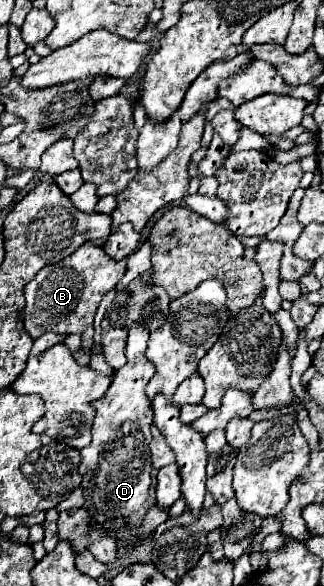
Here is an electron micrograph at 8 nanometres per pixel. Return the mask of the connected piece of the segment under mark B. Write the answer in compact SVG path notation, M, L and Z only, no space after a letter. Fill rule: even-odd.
M95 243L81 245L73 255L65 257L57 265L43 267L35 279L25 285L25 311L23 311L23 325L27 333L37 339L43 333L77 333L81 335L83 349L89 351L93 347L93 317L97 307L107 291L111 291L117 281L125 275L125 261L111 261L107 259L105 251Z

